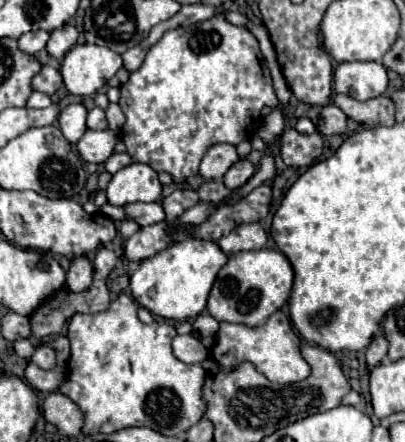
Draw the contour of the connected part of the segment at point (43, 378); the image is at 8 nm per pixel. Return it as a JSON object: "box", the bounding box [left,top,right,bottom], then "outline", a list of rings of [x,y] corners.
{"box":[25,362,65,392],"outline":[[[33,362],[25,368],[25,378],[27,382],[41,392],[55,392],[59,386],[65,382],[65,370],[63,368],[53,368],[53,370],[41,370]]]}

